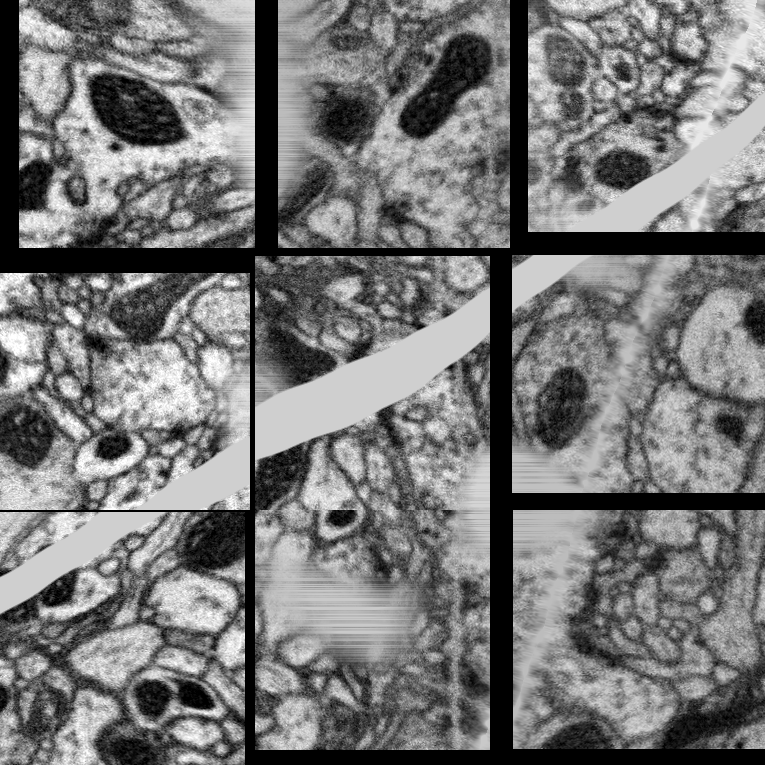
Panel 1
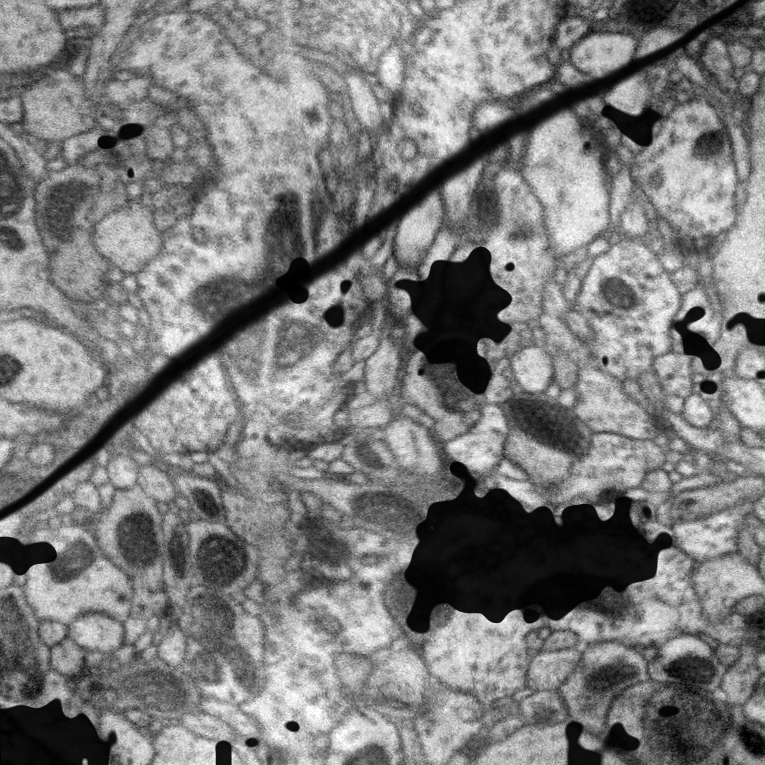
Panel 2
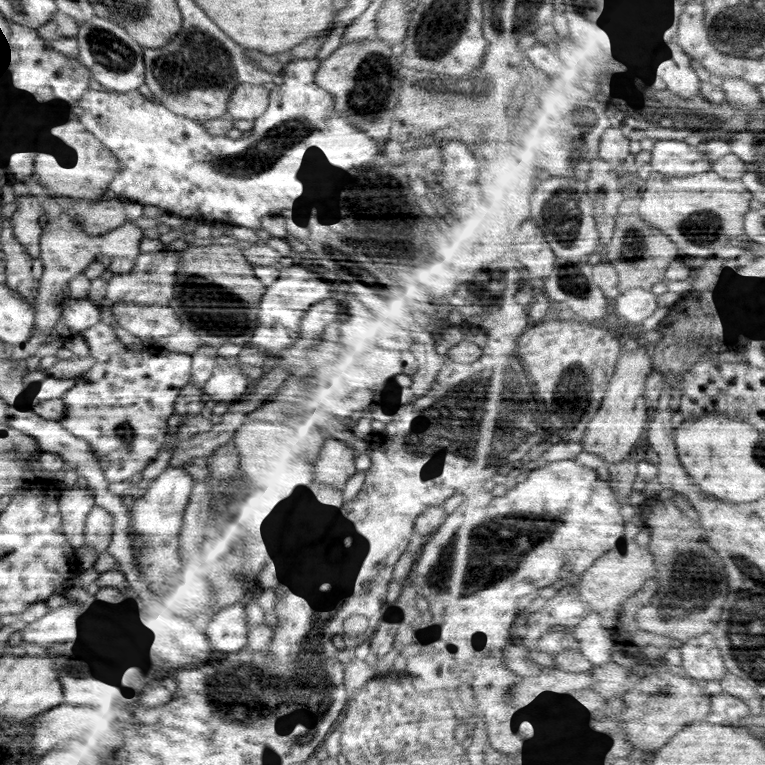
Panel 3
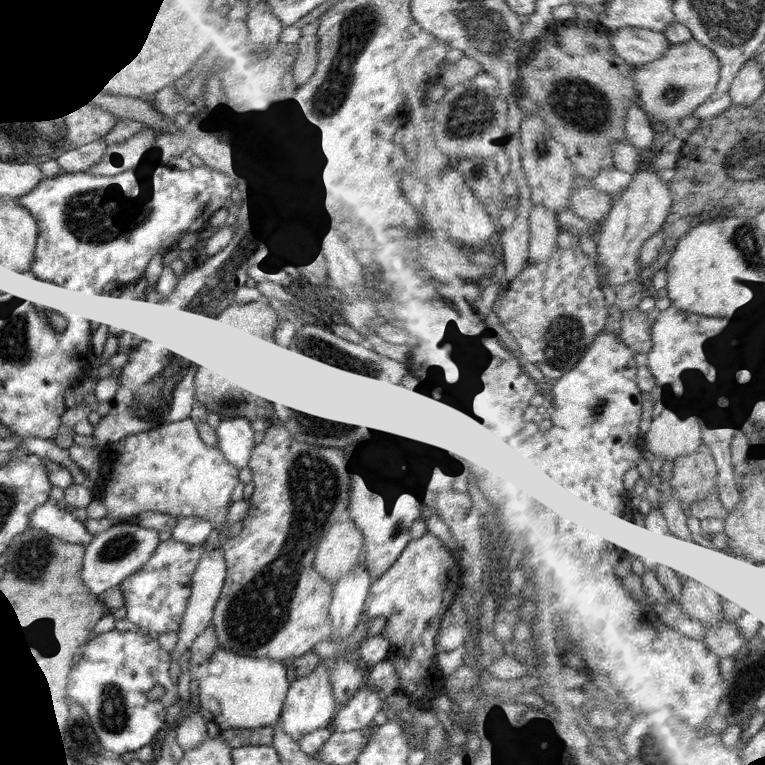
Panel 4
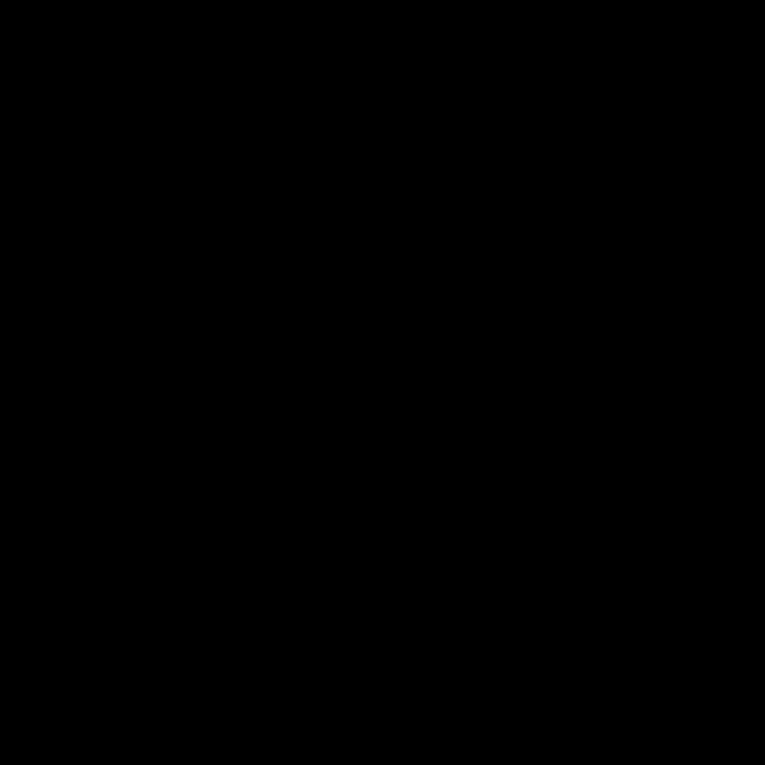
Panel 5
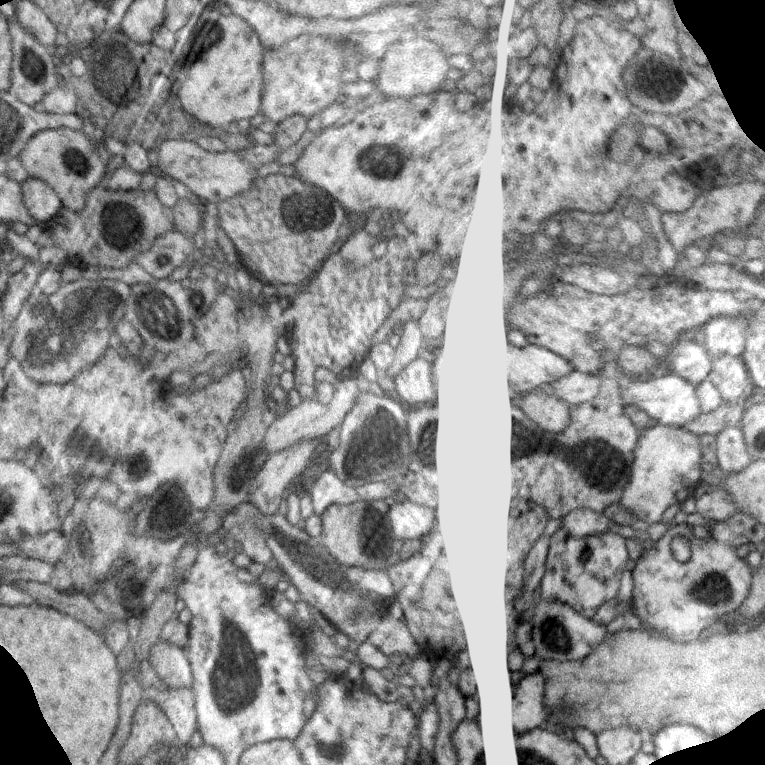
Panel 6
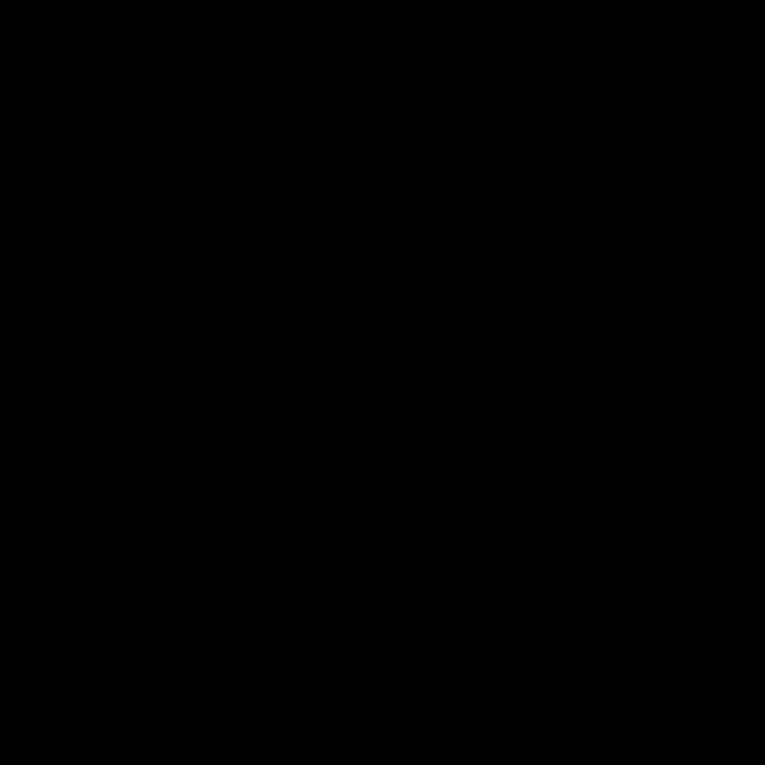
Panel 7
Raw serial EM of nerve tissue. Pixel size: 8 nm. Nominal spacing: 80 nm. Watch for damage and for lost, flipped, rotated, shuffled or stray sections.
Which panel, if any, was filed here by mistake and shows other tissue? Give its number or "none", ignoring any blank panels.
none

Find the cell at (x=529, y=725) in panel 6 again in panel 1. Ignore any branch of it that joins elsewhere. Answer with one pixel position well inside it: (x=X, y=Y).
(x=66, y=420)

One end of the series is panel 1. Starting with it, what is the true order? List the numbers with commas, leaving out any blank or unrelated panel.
1, 4, 6, 2, 3

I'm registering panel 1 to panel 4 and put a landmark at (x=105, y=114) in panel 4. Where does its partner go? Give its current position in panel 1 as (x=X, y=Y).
(x=174, y=21)

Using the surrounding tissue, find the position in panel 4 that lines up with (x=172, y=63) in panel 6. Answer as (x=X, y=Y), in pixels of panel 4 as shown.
(x=747, y=226)

